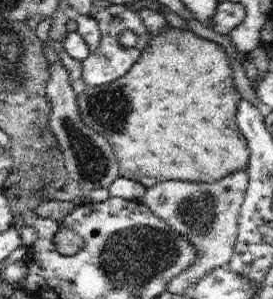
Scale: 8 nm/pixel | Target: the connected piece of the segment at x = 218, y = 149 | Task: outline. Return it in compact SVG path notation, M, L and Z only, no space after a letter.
M169 26L166 31L158 34L159 35L156 36L151 35L147 47L142 49L138 61L134 63L126 74L118 76L113 82L87 87L84 92L77 95L82 121L84 121L88 127L92 128L92 131L104 135L104 137L110 141L112 151L114 151L114 155L116 155L118 161L119 177L134 179L134 181L138 181L140 185L144 185L146 188L168 180L214 183L214 181L220 181L220 179L232 175L234 171L238 171L238 169L242 169L242 167L247 167L250 159L250 150L248 149L244 134L240 131L238 125L236 125L236 103L238 103L238 97L240 97L240 95L238 95L236 89L232 89L232 87L234 87L234 77L232 77L232 73L234 74L234 72L224 48L218 43L197 36L196 33L190 29L185 30Z

